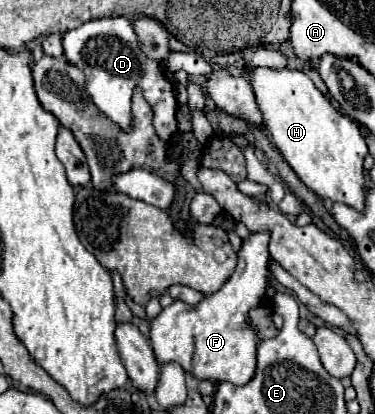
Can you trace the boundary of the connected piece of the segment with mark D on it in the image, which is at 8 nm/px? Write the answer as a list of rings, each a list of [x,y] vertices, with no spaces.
[[[125,17],[93,19],[69,31],[63,37],[63,47],[69,63],[85,71],[87,77],[85,91],[91,95],[93,103],[99,107],[103,115],[115,121],[121,129],[131,131],[131,95],[133,87],[141,85],[145,99],[153,109],[153,127],[159,133],[159,137],[167,141],[177,131],[177,119],[175,119],[177,99],[173,87],[159,69],[159,63],[143,55],[129,19]]]

